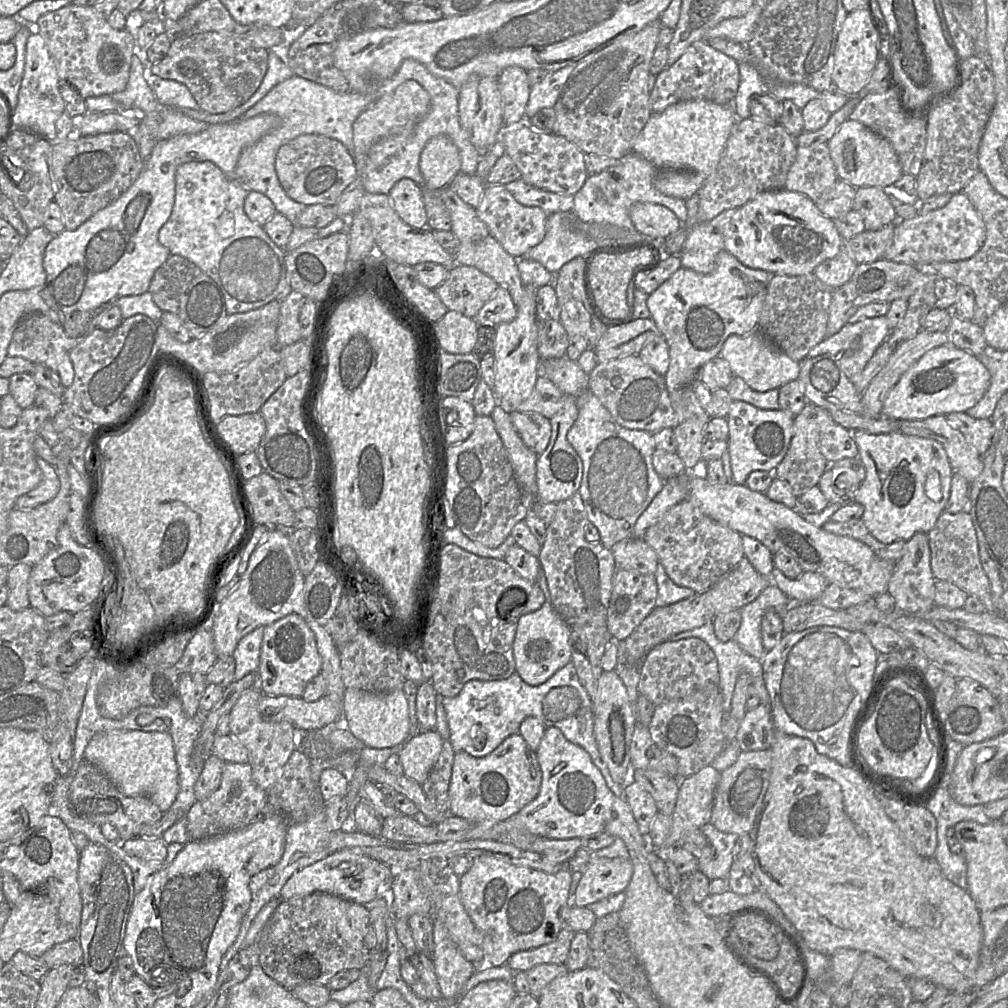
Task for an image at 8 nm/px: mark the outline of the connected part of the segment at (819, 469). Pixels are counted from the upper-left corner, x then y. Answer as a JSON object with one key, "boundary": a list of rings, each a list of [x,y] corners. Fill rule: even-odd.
{"boundary":[[[807,401],[801,412],[794,417],[793,436],[789,449],[772,475],[776,479],[786,481],[798,499],[811,488],[818,485],[823,473],[829,466],[820,451],[820,435],[825,428],[835,424],[829,412]]]}

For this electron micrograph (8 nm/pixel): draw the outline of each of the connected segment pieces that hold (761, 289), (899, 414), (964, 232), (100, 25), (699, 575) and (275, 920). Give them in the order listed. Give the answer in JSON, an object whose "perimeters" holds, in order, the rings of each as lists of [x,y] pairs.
{"perimeters":[[[[721,250],[717,254],[715,264],[715,269],[709,274],[701,274],[692,269],[680,267],[648,295],[647,307],[651,318],[669,346],[670,364],[664,375],[669,392],[691,386],[698,379],[699,369],[709,360],[719,356],[730,335],[745,335],[758,329],[759,315],[769,282],[774,274],[766,270],[746,267],[726,250]]],[[[953,345],[936,347],[926,352],[901,376],[883,403],[882,415],[897,420],[922,420],[946,416],[951,412],[966,412],[981,400],[989,384],[990,373],[978,357]]],[[[963,192],[952,195],[942,208],[926,214],[918,213],[912,219],[898,220],[892,244],[886,250],[884,259],[914,266],[933,262],[955,262],[973,257],[986,239],[985,224]]],[[[74,4],[48,12],[30,25],[43,37],[60,81],[71,85],[83,99],[124,91],[137,49],[135,32],[116,30],[94,7]]],[[[684,499],[671,507],[656,524],[647,529],[643,540],[656,552],[659,563],[670,579],[676,585],[690,588],[695,593],[708,591],[744,558],[742,535],[705,515],[689,499]]],[[[324,892],[281,899],[258,936],[259,965],[268,977],[288,990],[301,985],[327,986],[331,978],[339,972],[366,969],[370,950],[366,948],[364,938],[370,920],[370,912],[364,905]]]]}

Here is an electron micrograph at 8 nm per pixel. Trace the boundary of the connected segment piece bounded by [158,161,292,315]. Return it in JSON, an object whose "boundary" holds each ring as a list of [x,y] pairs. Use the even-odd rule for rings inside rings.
{"boundary":[[[212,162],[184,163],[175,173],[175,201],[171,215],[158,234],[159,242],[171,254],[188,259],[215,282],[228,315],[258,309],[272,300],[281,300],[285,293],[292,291],[286,277],[285,250],[278,247],[262,226],[251,221],[244,211],[248,192],[235,177],[227,176]]]}

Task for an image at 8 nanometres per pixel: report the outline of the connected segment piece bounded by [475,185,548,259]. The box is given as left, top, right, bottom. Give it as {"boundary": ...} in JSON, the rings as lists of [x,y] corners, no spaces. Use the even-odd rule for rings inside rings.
{"boundary":[[[505,185],[486,186],[475,210],[487,226],[490,235],[517,259],[522,258],[529,249],[539,244],[545,237],[548,214],[539,207],[520,204]]]}

